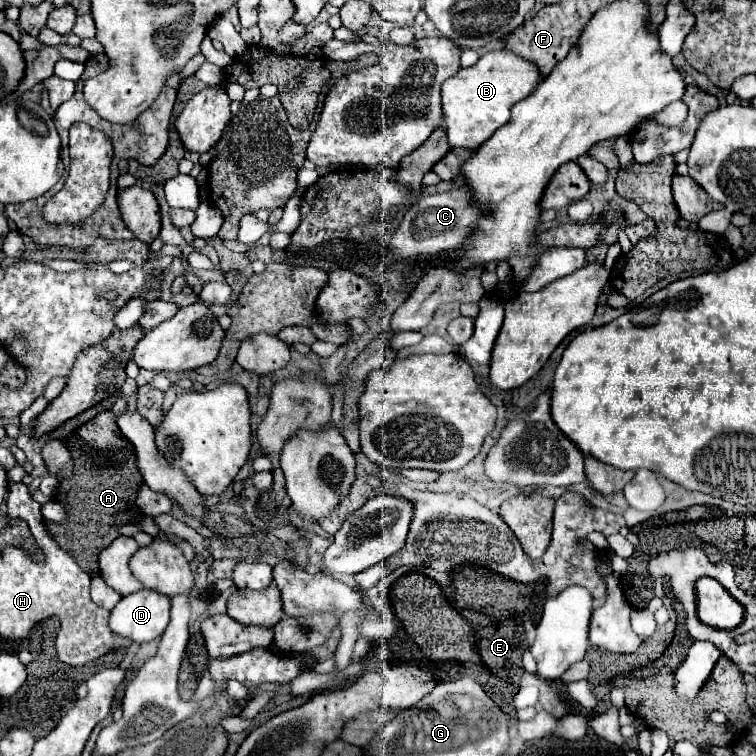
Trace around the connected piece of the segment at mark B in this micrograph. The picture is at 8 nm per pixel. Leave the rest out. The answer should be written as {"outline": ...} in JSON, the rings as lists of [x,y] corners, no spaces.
{"outline":[[[508,50],[488,52],[474,66],[462,68],[456,76],[444,80],[442,114],[448,144],[452,148],[476,150],[484,140],[488,140],[500,126],[510,120],[512,106],[518,100],[526,98],[534,90],[538,80],[538,68]]]}

